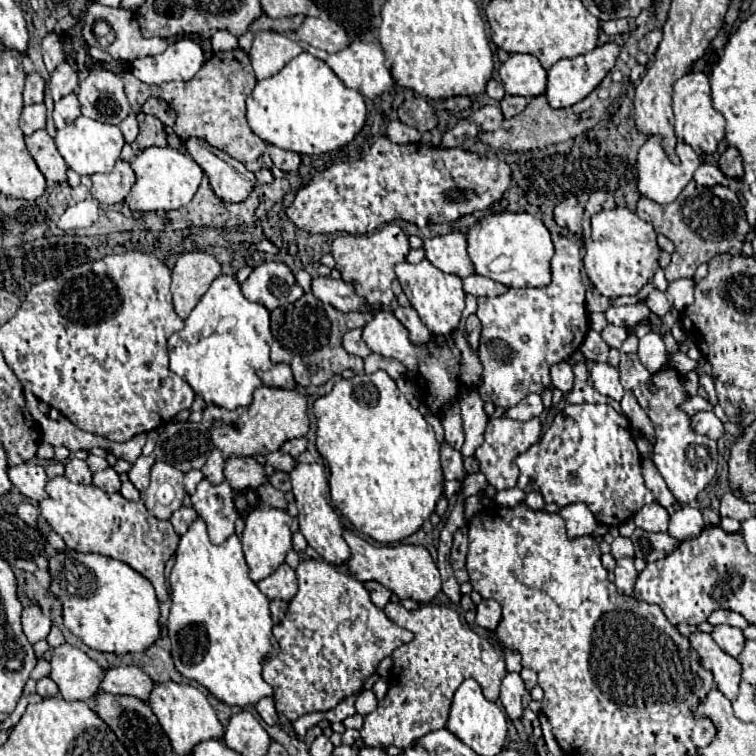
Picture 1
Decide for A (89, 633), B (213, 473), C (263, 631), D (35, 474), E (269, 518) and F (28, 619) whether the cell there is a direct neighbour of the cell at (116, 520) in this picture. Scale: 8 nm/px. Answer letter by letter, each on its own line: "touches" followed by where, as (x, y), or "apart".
A: touches (124, 563)
B: apart
C: touches (177, 545)
D: touches (46, 491)
E: apart
F: apart

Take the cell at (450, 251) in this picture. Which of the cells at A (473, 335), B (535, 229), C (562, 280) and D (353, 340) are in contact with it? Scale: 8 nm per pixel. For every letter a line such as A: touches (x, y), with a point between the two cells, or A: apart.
A: apart
B: touches (469, 255)
C: apart
D: apart

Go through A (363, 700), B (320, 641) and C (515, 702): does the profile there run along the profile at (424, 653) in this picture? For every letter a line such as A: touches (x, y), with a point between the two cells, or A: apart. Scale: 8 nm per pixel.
A: touches (374, 710)
B: touches (402, 627)
C: touches (500, 686)

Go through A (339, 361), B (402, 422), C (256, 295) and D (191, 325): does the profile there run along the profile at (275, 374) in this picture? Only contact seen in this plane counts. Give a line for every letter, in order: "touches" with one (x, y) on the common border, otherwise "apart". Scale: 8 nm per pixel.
A: touches (290, 369)
B: apart
C: apart
D: touches (263, 370)

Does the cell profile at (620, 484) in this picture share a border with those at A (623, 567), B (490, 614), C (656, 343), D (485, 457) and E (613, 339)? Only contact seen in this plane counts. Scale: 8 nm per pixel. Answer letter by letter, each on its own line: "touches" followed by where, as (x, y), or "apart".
A: apart
B: apart
C: apart
D: touches (518, 456)
E: apart

